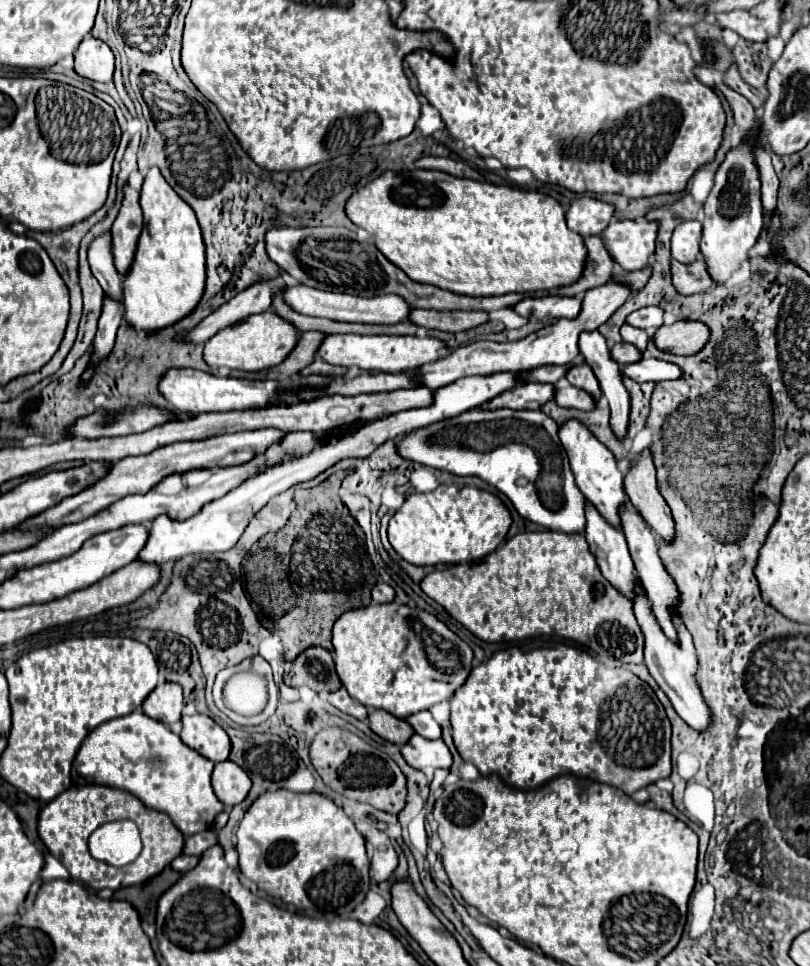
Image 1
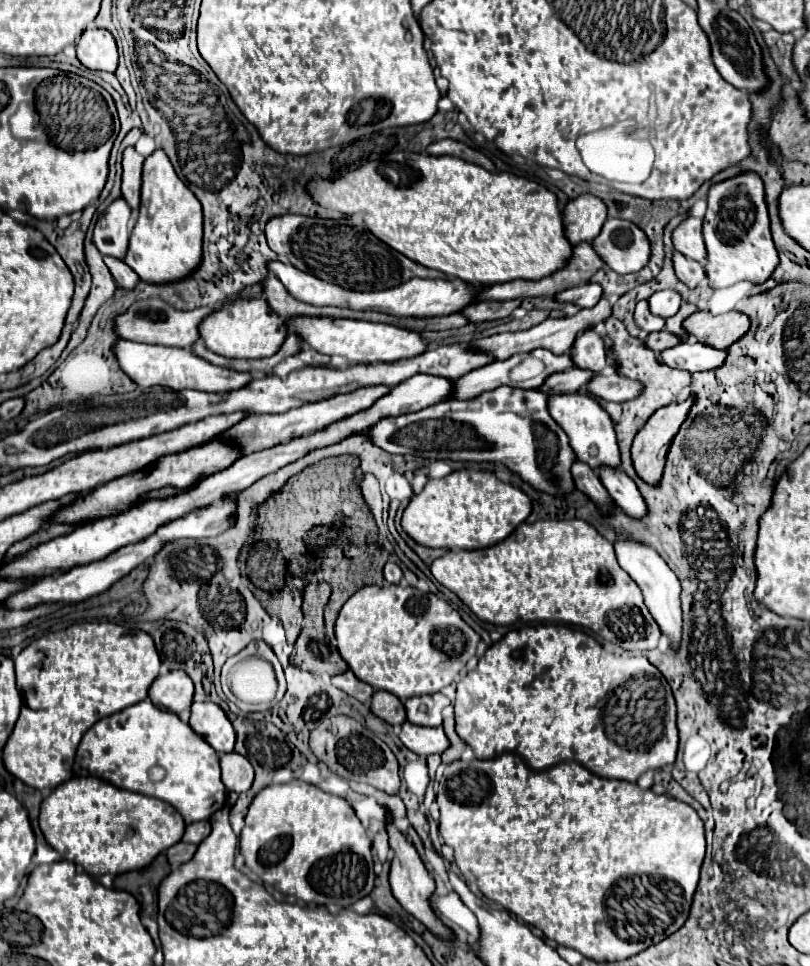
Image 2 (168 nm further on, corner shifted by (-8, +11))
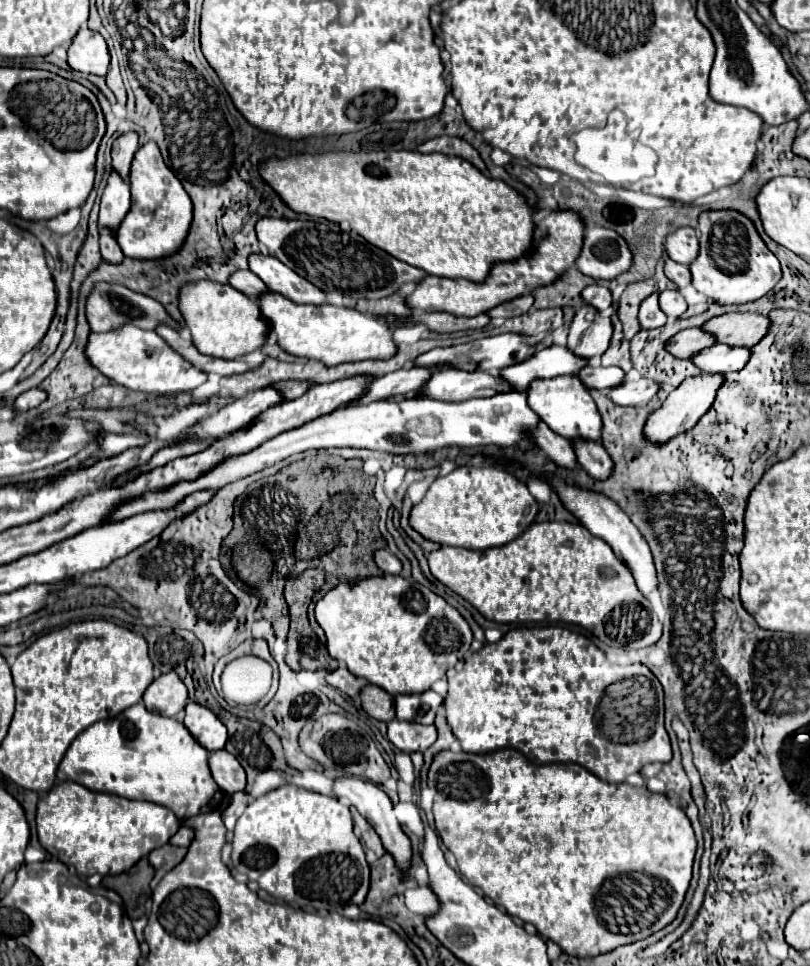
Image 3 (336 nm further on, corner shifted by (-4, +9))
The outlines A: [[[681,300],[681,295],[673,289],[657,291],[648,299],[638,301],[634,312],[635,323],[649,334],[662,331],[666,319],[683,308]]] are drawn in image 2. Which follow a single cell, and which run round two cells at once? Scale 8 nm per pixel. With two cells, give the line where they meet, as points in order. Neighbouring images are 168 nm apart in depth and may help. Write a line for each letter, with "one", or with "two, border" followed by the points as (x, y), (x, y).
A: two, border (648, 299), (647, 305), (649, 310), (665, 319)

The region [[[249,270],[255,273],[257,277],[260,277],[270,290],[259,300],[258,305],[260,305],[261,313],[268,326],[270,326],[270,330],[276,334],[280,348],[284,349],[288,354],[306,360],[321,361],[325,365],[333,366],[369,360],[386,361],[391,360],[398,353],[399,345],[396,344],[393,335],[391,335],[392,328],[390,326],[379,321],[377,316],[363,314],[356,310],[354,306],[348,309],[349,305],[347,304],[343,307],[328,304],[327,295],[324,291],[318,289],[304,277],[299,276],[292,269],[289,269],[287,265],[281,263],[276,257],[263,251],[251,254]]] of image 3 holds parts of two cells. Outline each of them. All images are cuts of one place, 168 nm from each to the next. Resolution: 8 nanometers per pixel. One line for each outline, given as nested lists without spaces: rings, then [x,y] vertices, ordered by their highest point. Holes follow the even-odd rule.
[[[268,253],[251,254],[249,270],[262,279],[270,292],[280,293],[293,303],[328,304],[324,291]]]
[[[269,292],[259,300],[261,313],[270,330],[276,334],[280,348],[288,354],[302,359],[321,361],[325,365],[341,365],[362,361],[391,360],[398,353],[393,339],[392,328],[377,316],[363,314],[354,306],[348,309],[335,305],[297,304],[280,293]]]

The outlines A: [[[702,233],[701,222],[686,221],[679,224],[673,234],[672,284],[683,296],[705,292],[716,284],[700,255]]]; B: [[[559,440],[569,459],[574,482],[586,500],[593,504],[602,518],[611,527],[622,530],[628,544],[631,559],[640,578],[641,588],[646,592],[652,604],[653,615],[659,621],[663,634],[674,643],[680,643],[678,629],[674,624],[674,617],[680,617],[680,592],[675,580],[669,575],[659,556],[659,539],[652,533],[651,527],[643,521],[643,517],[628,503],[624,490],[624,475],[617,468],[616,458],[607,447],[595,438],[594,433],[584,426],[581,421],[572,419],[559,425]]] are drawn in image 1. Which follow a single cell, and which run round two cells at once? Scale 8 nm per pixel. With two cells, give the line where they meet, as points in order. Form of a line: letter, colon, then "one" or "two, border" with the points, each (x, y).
A: two, border (701, 256), (689, 263), (674, 260)
B: two, border (628, 504), (623, 505), (619, 509), (619, 522), (622, 530)

